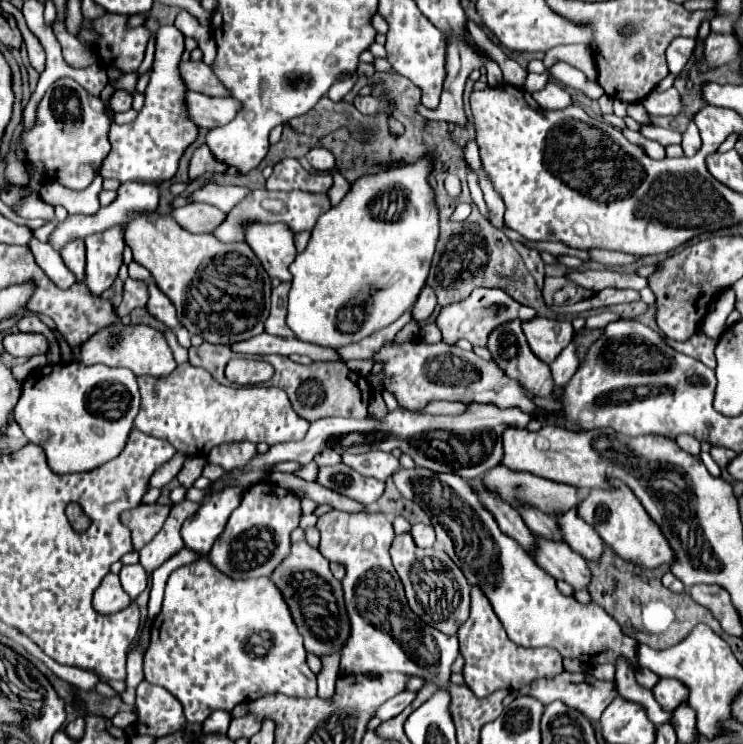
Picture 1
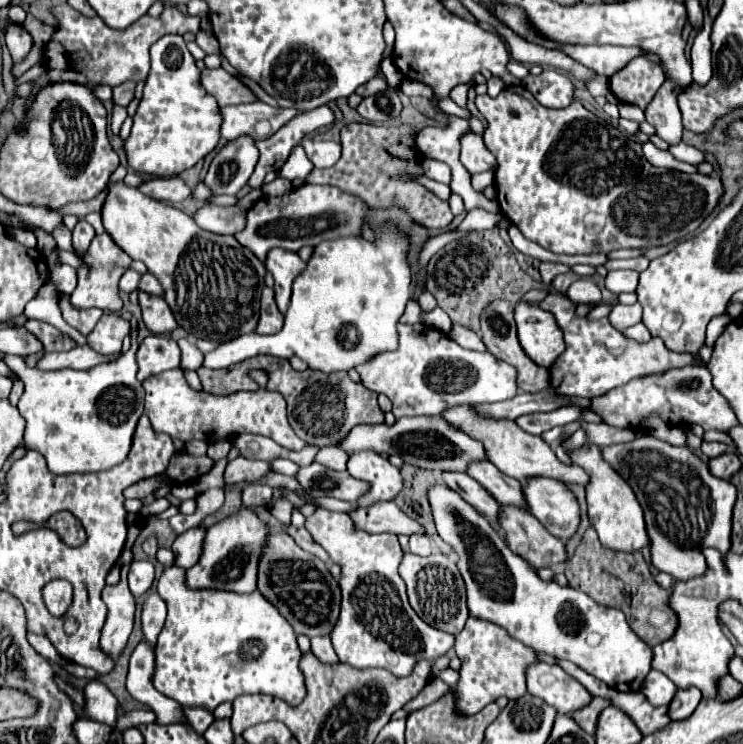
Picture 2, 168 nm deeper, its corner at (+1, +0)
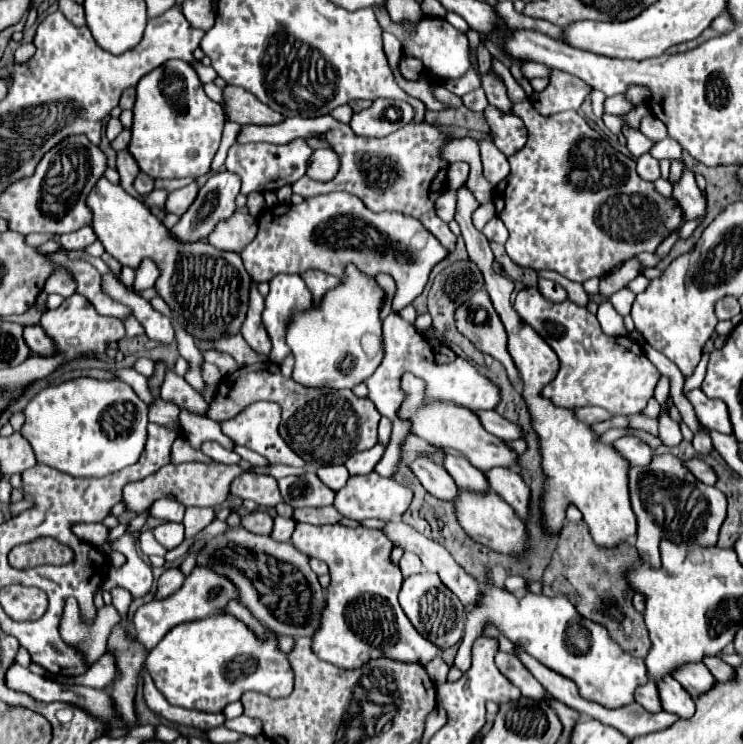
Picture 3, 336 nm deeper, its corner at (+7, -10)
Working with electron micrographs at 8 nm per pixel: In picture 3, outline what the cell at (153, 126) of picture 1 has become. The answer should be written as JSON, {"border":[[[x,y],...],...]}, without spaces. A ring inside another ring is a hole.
{"border":[[[173,59],[137,83],[131,143],[127,149],[139,169],[153,179],[201,177],[209,173],[221,143],[223,125],[223,109],[205,95],[195,69],[185,61]]]}

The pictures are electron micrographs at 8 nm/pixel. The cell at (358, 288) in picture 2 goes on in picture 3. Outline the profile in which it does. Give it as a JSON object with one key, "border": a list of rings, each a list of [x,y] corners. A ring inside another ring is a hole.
{"border":[[[355,265],[347,267],[343,285],[323,297],[321,307],[293,315],[287,329],[287,345],[293,351],[295,367],[291,379],[305,387],[353,389],[379,367],[383,359],[383,331],[379,305],[383,289],[363,275]]]}

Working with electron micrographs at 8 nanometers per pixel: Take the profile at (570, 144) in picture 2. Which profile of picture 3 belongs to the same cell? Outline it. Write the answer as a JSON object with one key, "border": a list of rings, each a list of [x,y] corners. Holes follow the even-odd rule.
{"border":[[[525,99],[513,105],[513,115],[523,119],[529,139],[521,151],[509,157],[511,173],[503,185],[503,205],[501,183],[495,187],[493,197],[497,217],[509,231],[505,251],[519,267],[535,271],[551,269],[571,281],[585,283],[593,277],[605,277],[613,267],[643,251],[653,253],[673,229],[681,227],[683,211],[677,201],[663,199],[653,189],[653,183],[643,181],[637,175],[635,159],[615,151],[577,111],[543,117],[535,111],[535,107],[531,107],[529,99]]]}

